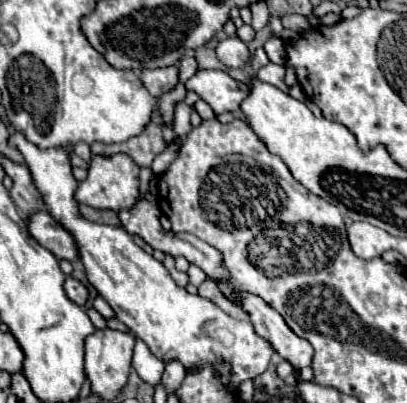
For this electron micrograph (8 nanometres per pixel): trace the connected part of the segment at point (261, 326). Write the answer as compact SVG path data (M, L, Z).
M240 290L238 296L240 296L240 308L250 316L254 330L264 340L268 340L284 360L288 360L296 370L310 366L314 350L308 340L296 336L288 328L284 318L276 310L272 310L272 306L268 306L260 296L244 294L244 290Z

